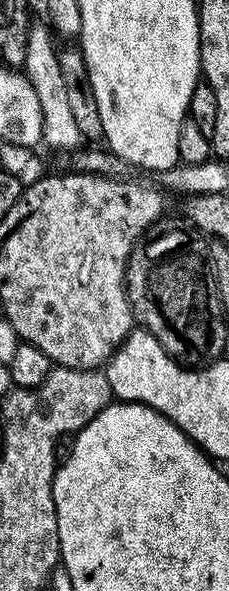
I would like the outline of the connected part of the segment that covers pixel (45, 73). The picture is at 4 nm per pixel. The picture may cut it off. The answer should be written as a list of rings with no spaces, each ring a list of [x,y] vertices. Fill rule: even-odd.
[[[35,19],[28,30],[28,46],[24,54],[22,68],[28,82],[32,82],[32,90],[36,90],[36,98],[40,98],[42,111],[42,138],[45,147],[55,148],[58,152],[73,153],[83,143],[79,127],[76,126],[72,109],[68,106],[68,89],[64,86],[64,77],[60,75],[58,61],[59,45],[52,29],[45,19]]]

